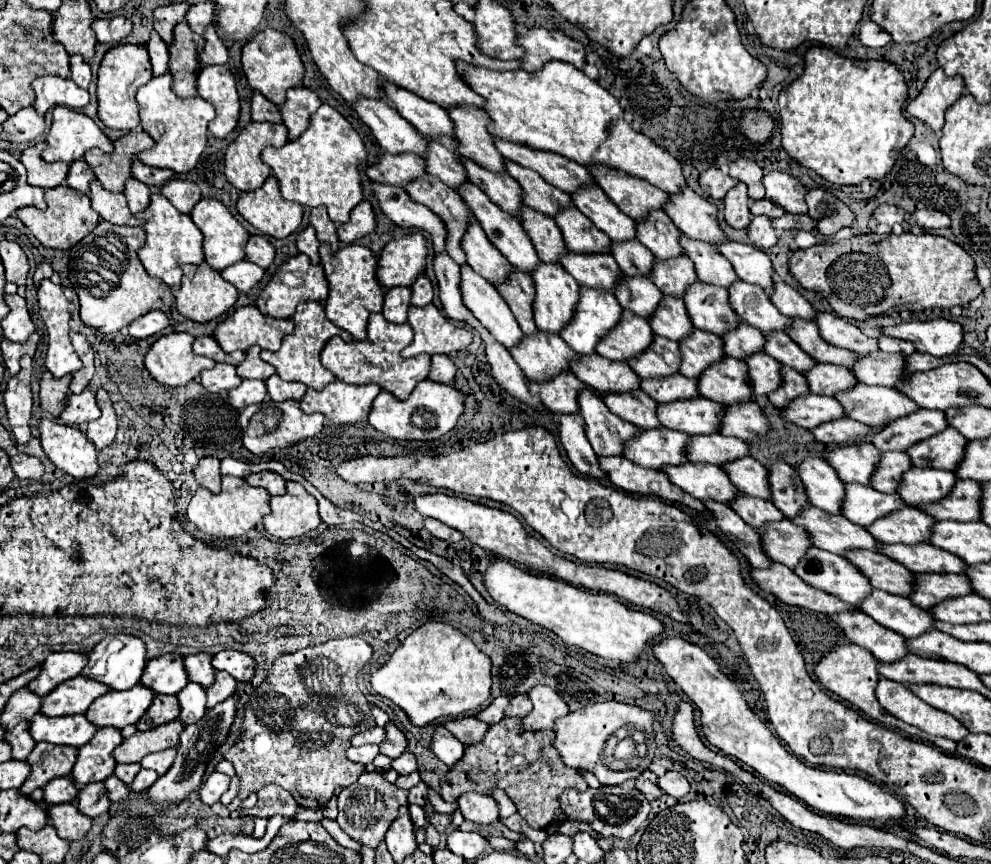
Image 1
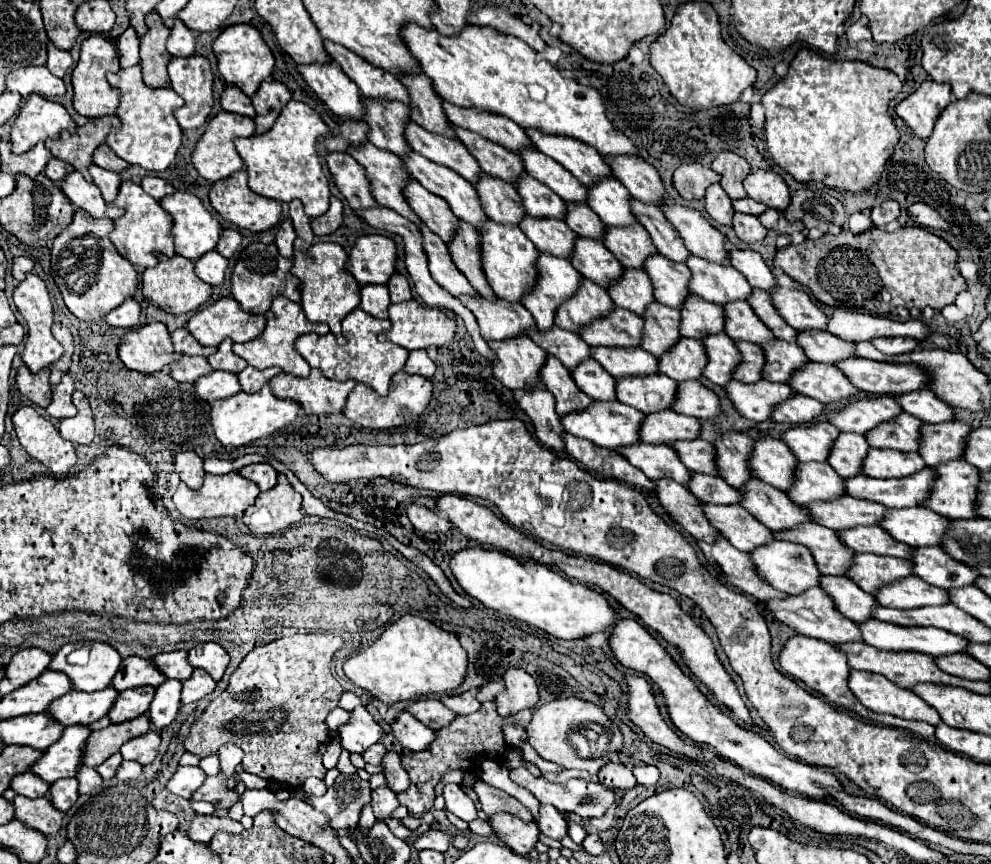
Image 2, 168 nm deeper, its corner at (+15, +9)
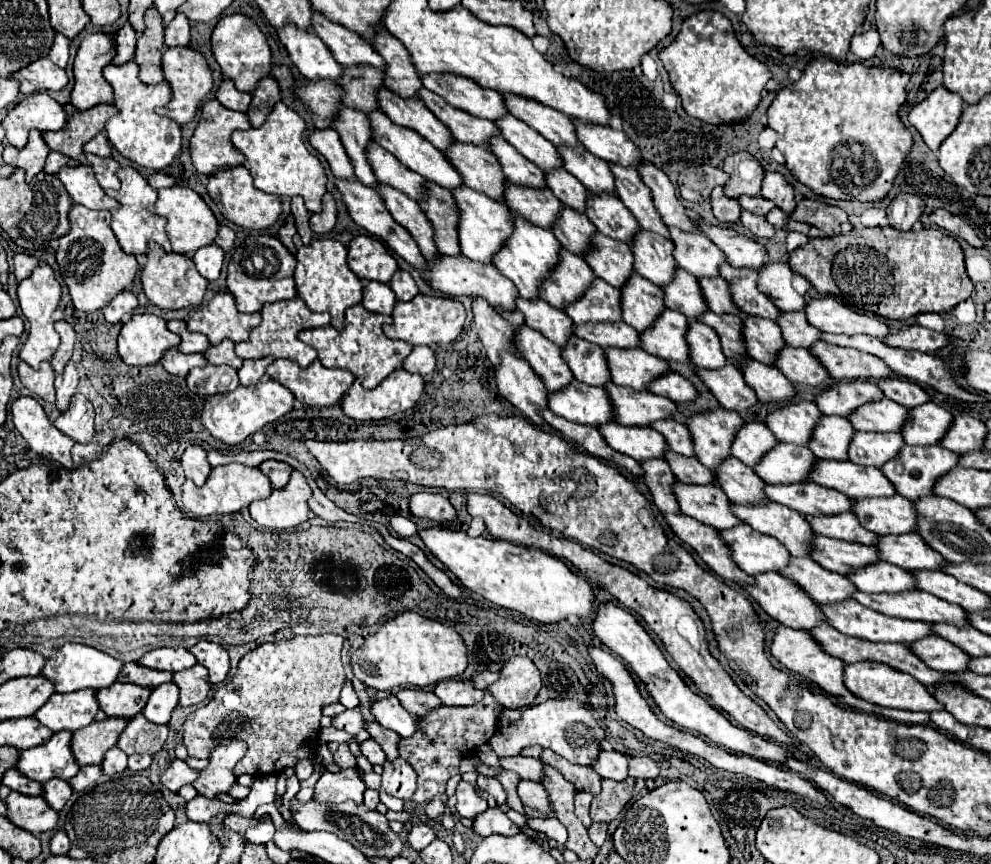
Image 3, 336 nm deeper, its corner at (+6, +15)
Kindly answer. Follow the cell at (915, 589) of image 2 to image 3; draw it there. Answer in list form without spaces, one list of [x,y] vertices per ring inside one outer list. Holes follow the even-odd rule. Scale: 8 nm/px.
[[[886,561],[870,563],[846,577],[864,593],[900,593],[914,589],[914,577],[906,569],[898,569]]]

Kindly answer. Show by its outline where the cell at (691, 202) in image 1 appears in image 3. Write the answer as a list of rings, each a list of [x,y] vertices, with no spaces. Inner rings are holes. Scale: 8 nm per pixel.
[[[570,117],[576,129],[578,141],[596,157],[604,161],[612,161],[624,167],[636,167],[640,155],[640,149],[622,133],[614,131],[612,127],[606,125],[594,125],[594,123],[584,123],[580,119]]]

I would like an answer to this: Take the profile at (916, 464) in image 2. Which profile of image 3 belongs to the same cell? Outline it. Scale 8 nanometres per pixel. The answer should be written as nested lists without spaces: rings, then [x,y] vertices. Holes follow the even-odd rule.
[[[856,431],[850,447],[848,459],[858,465],[872,465],[882,467],[886,461],[894,459],[902,449],[902,435],[900,433],[862,433]]]

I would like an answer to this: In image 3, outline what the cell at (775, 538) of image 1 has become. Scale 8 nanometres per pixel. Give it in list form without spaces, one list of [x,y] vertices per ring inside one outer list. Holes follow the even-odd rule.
[[[674,483],[672,493],[684,515],[710,525],[714,529],[730,529],[740,521],[734,521],[730,513],[730,501],[716,485],[684,485]]]

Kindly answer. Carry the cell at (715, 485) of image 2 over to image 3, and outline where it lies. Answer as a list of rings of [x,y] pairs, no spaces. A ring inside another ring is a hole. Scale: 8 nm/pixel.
[[[666,449],[664,461],[670,465],[672,475],[680,483],[692,483],[692,485],[708,485],[708,483],[714,483],[712,469],[706,469],[696,457],[682,457],[682,455]]]

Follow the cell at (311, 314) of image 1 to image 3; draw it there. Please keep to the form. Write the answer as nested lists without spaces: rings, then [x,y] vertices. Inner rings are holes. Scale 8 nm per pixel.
[[[300,297],[294,299],[282,299],[278,303],[266,303],[260,309],[262,315],[262,323],[258,327],[254,327],[250,331],[248,341],[242,341],[234,347],[236,355],[242,359],[258,359],[258,357],[268,357],[272,355],[274,359],[282,357],[282,359],[294,359],[298,361],[302,367],[308,367],[312,363],[312,359],[316,359],[316,351],[306,345],[304,341],[298,339],[298,333],[302,329],[312,329],[312,327],[322,327],[330,323],[330,315],[328,313],[314,313],[306,307],[306,303]]]

